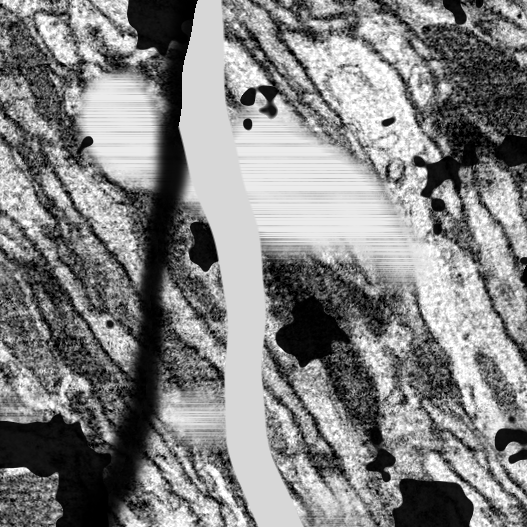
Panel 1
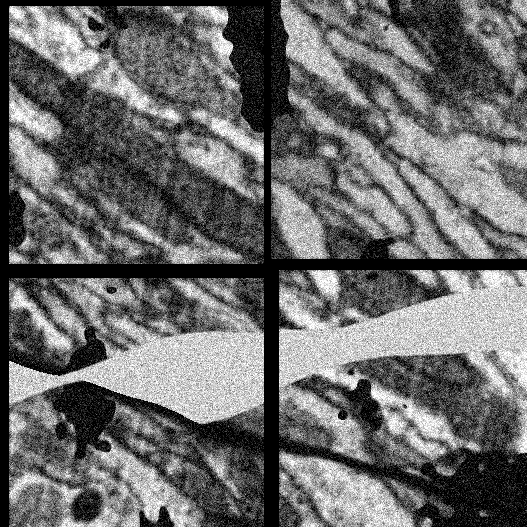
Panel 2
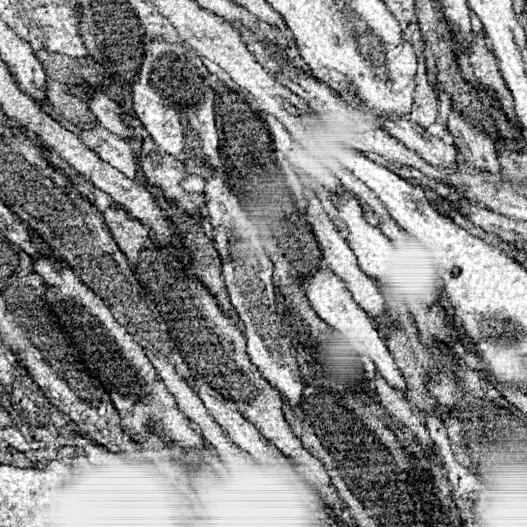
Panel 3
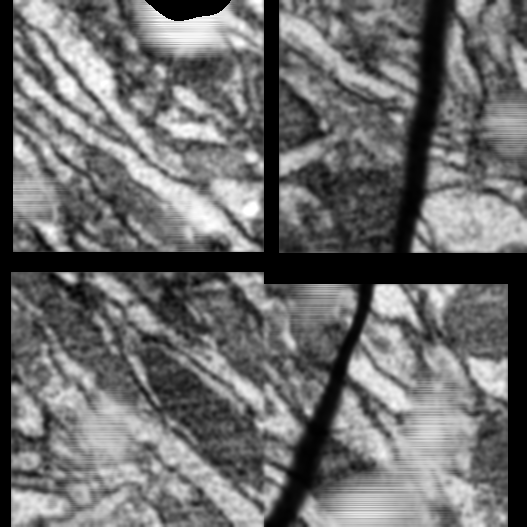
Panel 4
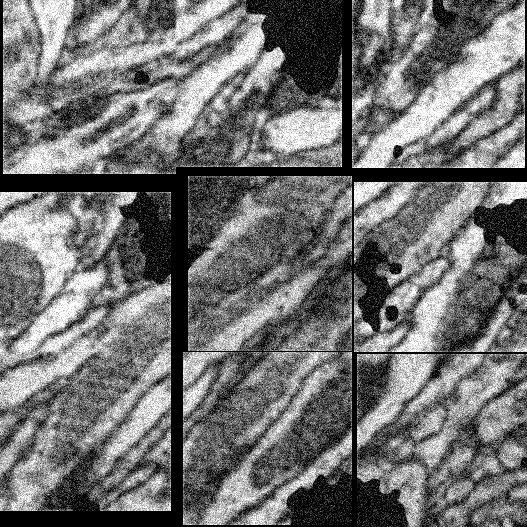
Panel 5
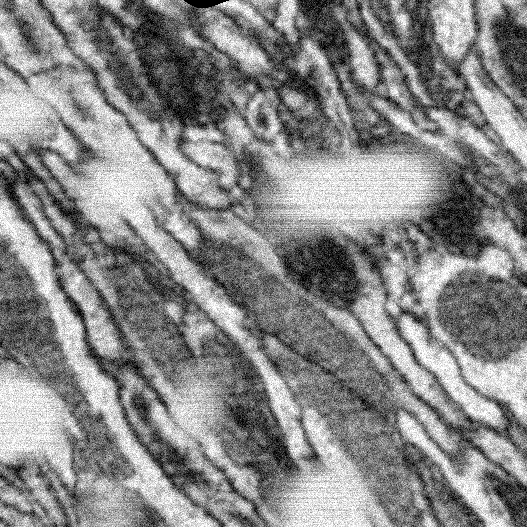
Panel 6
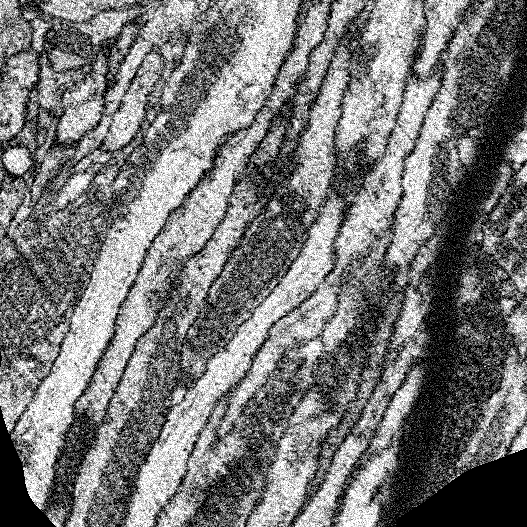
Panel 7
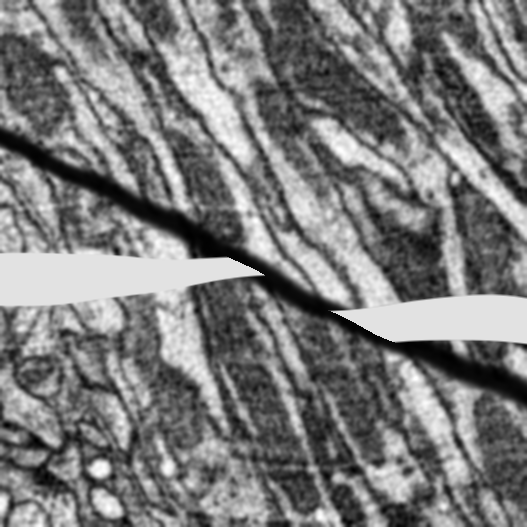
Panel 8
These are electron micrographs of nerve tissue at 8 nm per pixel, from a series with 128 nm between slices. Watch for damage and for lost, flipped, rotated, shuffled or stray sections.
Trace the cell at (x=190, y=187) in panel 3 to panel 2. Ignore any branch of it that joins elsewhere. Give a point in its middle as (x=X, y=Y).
(x=395, y=426)

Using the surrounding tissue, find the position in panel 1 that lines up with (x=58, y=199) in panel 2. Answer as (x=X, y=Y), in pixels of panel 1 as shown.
(x=302, y=466)

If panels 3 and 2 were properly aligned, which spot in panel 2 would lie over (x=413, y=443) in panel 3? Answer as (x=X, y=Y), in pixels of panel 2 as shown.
(x=137, y=130)

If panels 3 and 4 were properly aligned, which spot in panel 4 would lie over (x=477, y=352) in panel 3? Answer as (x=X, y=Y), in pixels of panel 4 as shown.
(x=464, y=351)

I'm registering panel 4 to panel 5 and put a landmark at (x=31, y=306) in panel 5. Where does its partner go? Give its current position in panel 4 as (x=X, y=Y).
(x=452, y=332)

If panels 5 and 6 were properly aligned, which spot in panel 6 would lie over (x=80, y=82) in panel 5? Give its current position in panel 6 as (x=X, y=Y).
(x=418, y=122)

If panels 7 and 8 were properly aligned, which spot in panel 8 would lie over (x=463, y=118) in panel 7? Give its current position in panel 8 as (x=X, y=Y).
(x=269, y=96)

